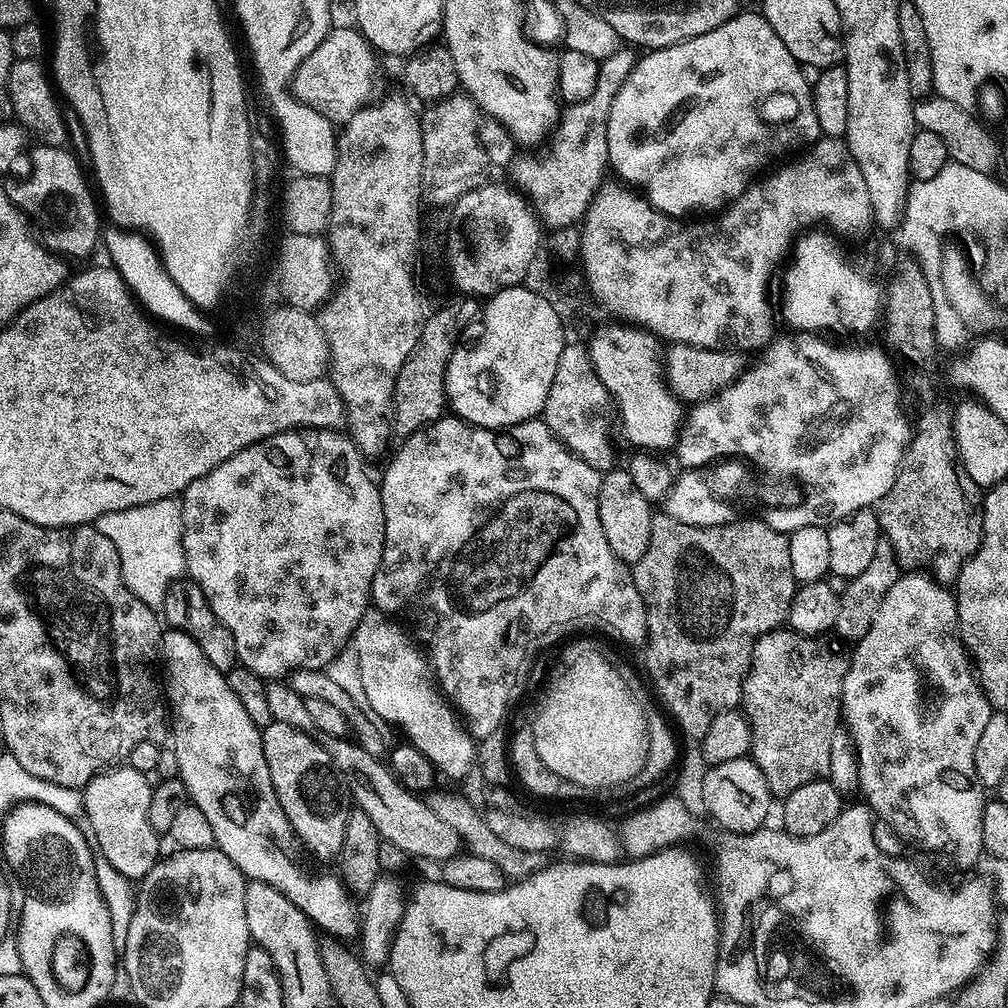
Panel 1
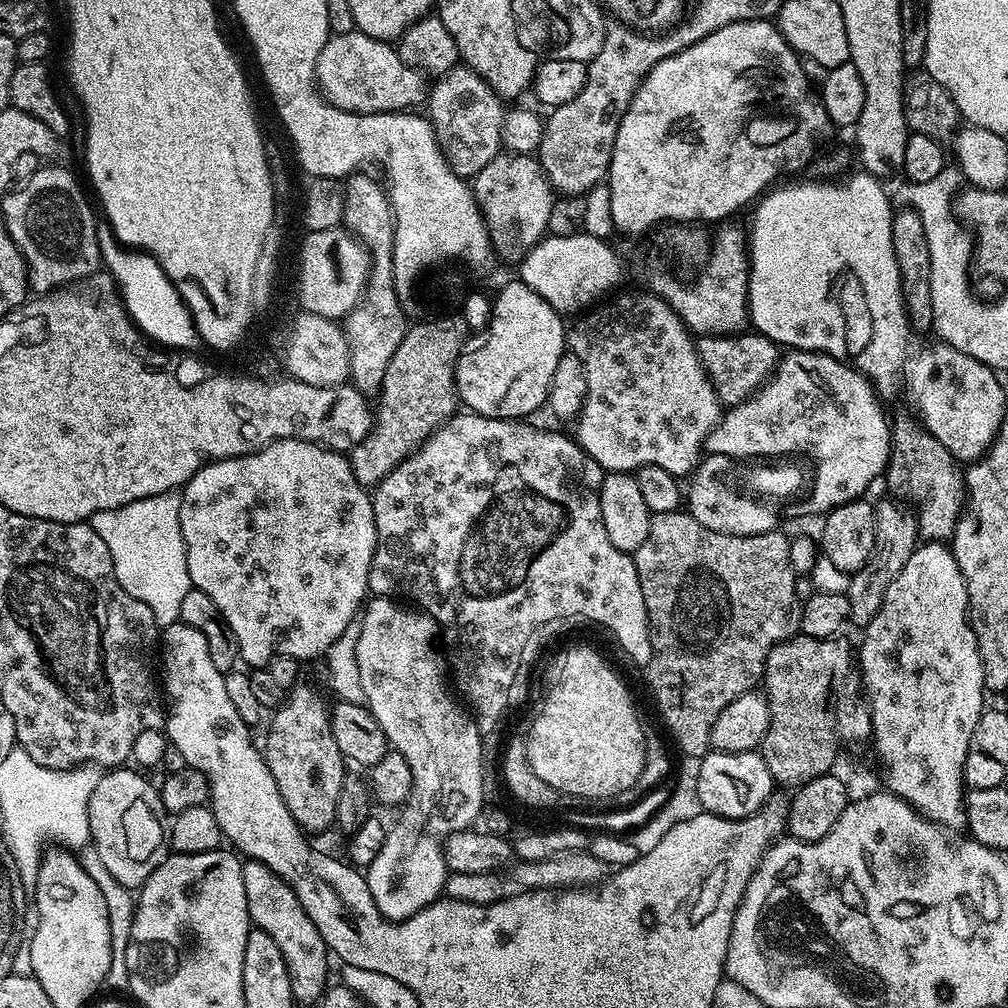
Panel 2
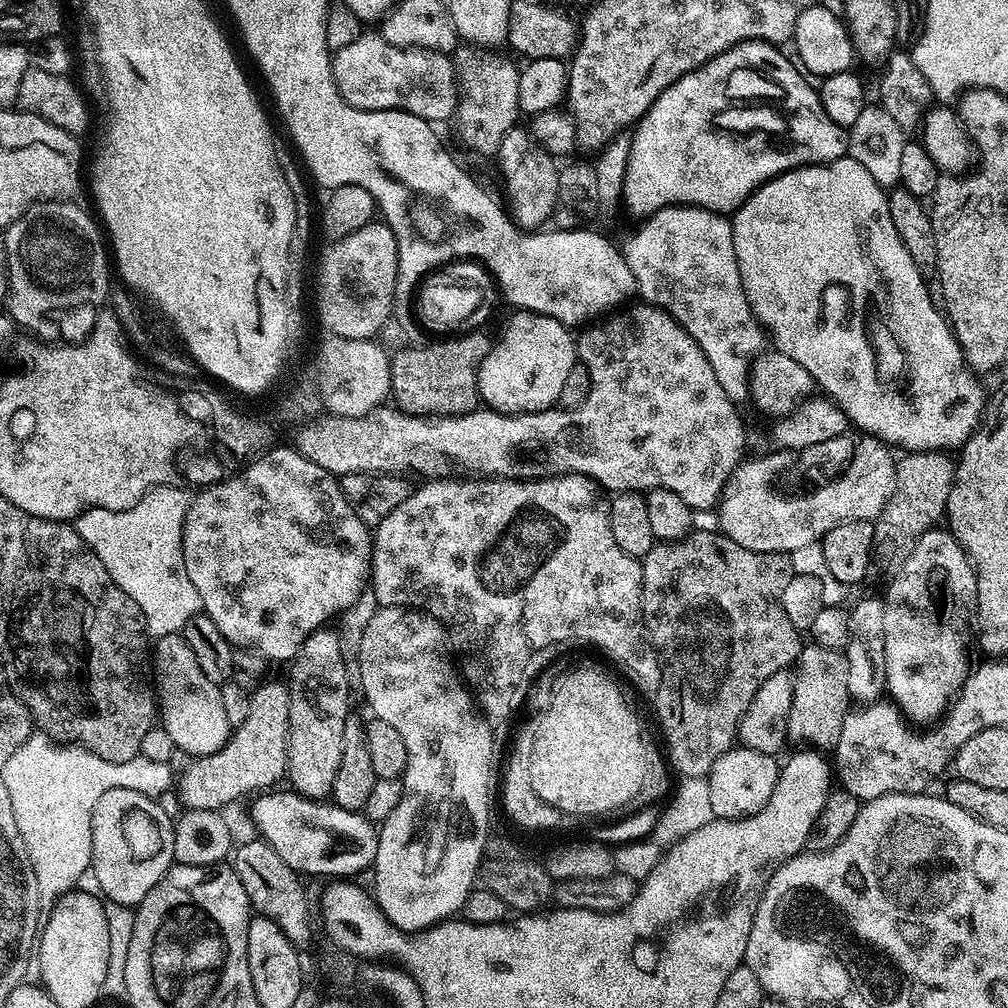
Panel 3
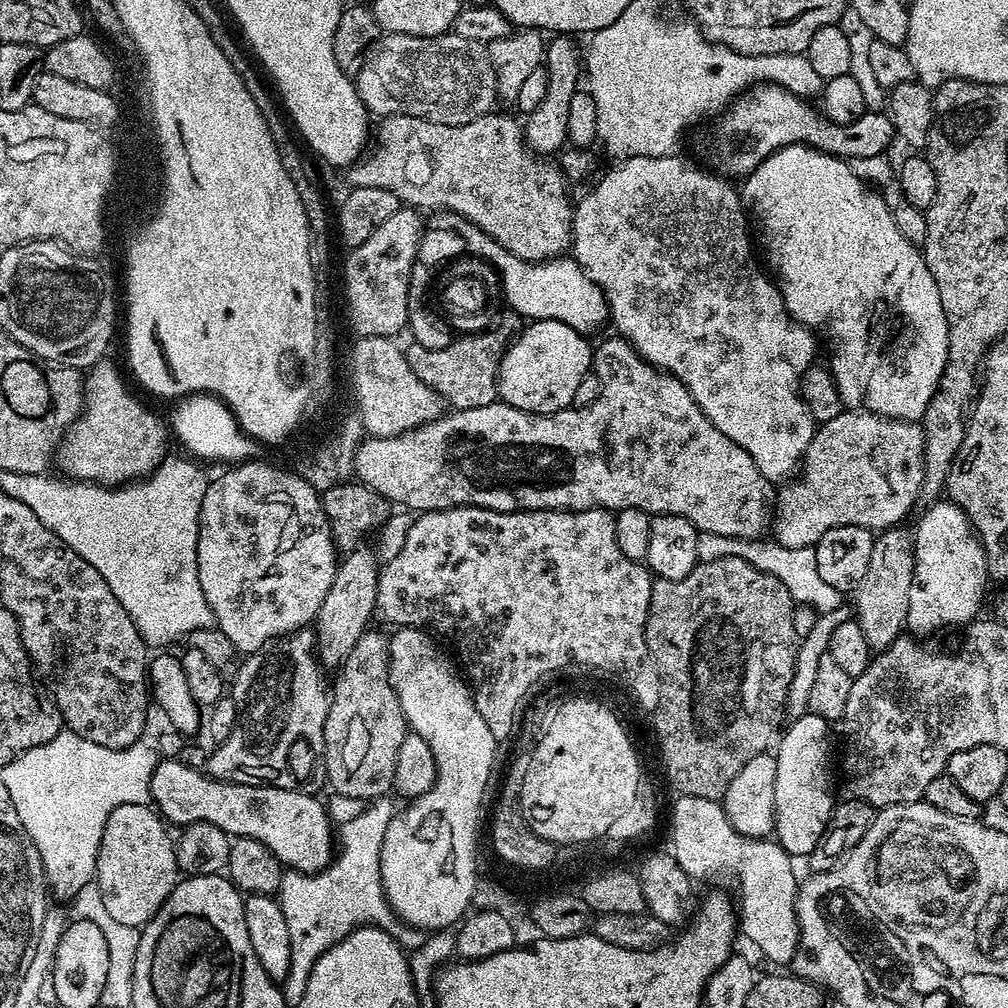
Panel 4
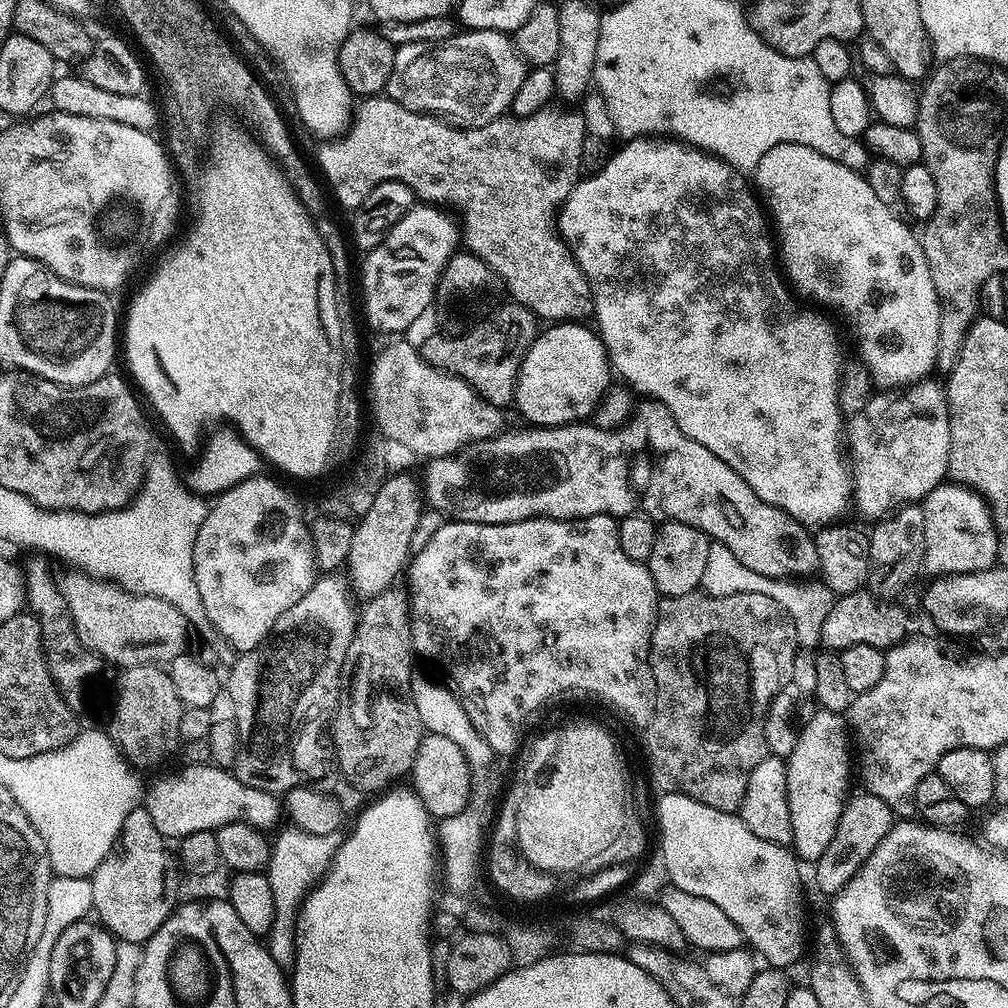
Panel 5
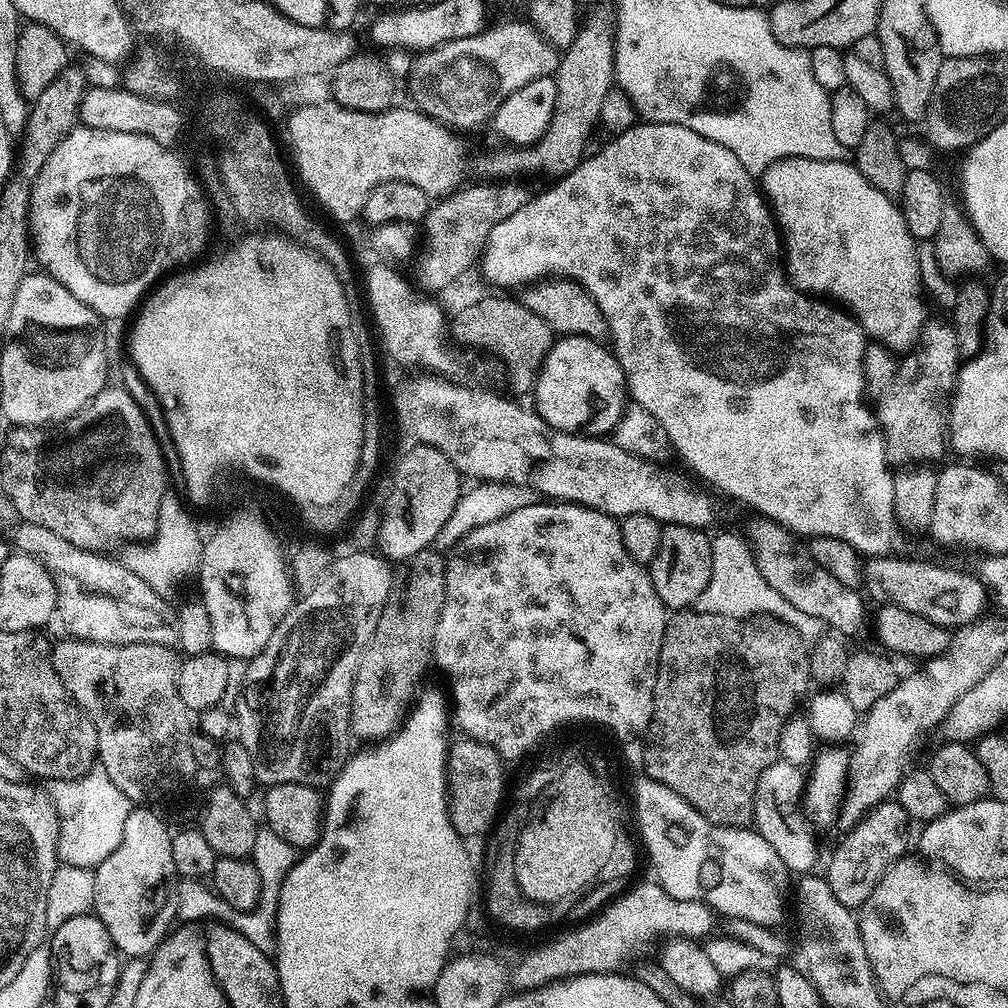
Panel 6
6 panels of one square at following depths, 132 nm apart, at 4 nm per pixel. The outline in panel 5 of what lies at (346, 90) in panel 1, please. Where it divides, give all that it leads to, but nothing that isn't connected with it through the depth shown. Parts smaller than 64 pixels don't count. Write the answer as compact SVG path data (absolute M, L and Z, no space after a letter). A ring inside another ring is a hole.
M478 28L461 30L457 36L445 40L421 38L396 48L392 69L388 75L386 95L388 99L406 106L406 110L423 112L463 129L486 126L486 122L497 120L511 109L514 94L522 86L526 75L525 61L521 60L513 41L505 33Z

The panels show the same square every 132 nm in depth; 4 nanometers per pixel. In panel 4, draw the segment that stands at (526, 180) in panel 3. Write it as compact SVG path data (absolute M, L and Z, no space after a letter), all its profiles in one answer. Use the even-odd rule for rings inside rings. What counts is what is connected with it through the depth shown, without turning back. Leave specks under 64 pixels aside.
M556 34L547 41L544 49L544 64L548 69L546 82L546 98L538 102L533 112L527 113L523 121L524 143L538 156L545 158L559 153L568 144L566 121L570 110L570 98L578 91L582 80L582 48L575 44L573 37L568 34Z

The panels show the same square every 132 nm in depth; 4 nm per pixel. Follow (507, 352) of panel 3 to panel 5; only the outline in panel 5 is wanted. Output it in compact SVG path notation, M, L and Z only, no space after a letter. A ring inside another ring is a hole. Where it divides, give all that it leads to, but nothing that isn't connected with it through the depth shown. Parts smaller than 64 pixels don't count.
M556 322L537 335L536 340L526 350L516 374L516 394L514 408L525 416L527 423L542 428L557 428L560 424L584 422L593 415L600 397L610 386L608 372L610 361L599 335L591 327L583 328L580 322Z

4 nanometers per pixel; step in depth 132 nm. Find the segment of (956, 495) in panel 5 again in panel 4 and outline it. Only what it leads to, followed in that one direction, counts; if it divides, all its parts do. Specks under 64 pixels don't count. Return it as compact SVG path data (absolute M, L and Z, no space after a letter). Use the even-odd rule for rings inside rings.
M932 502L914 527L914 576L910 582L904 623L913 637L925 638L943 628L961 626L977 619L984 591L990 585L984 547L976 529L954 503Z

